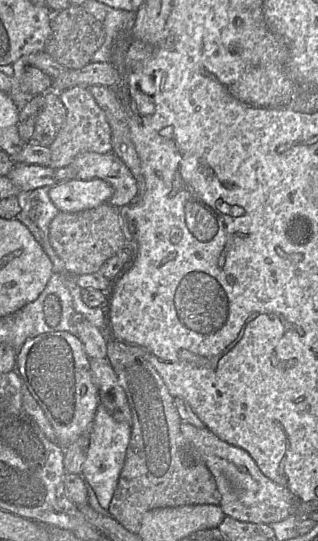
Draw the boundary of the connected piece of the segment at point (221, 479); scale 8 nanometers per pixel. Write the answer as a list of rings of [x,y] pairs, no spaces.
[[[182,421],[180,430],[198,450],[213,475],[221,494],[219,507],[225,515],[239,521],[269,524],[295,513],[296,497],[265,476],[247,451],[221,440],[207,427],[197,428]]]

